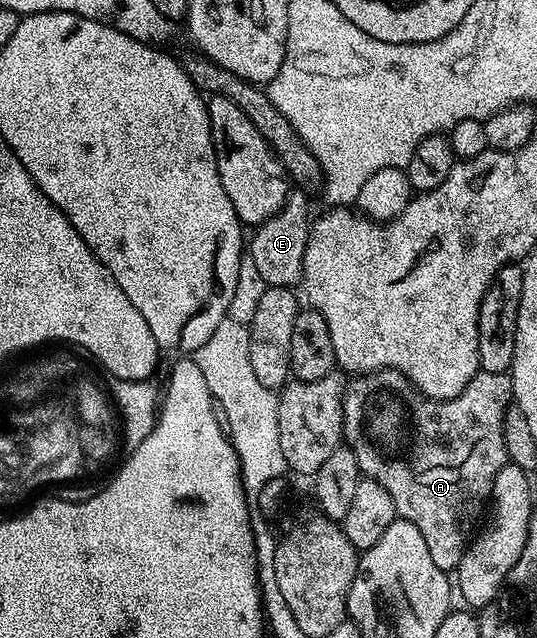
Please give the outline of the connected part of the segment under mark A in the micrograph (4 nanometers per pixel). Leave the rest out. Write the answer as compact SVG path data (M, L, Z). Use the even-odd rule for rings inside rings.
M396 370L379 372L374 376L355 376L346 383L343 392L343 436L345 440L353 440L350 448L357 448L351 451L353 456L357 456L359 473L364 478L377 480L377 484L393 496L396 515L413 524L417 532L425 536L429 556L433 556L433 564L437 564L437 568L448 572L459 569L459 561L467 551L473 531L480 521L479 513L482 510L484 513L485 503L491 497L493 480L508 463L503 421L512 402L510 373L484 370L475 374L457 397L440 402L420 394L414 384ZM361 394L379 394L377 408L381 412L371 418L367 438L361 438Z

